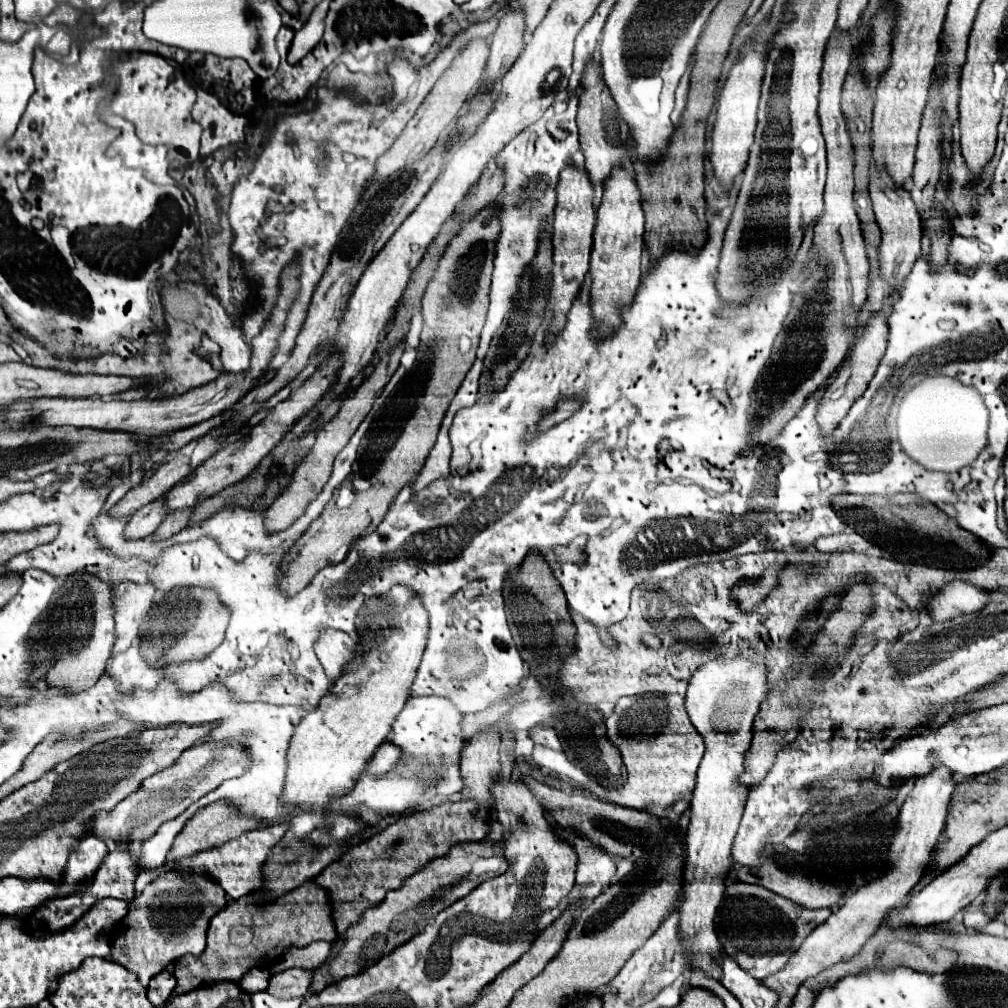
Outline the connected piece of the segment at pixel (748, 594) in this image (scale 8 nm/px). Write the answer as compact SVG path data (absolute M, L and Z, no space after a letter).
M764 573L762 577L758 577L756 581L746 581L736 589L736 597L740 599L744 609L750 609L752 603L756 603L760 597L764 597L772 585L776 583L776 577L772 577L772 573Z

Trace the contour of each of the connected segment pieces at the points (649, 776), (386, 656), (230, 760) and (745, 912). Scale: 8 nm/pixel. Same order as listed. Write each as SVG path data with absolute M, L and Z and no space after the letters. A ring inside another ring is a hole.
M680 695L622 697L614 715L606 719L606 727L608 737L618 745L628 767L628 783L606 789L600 799L664 815L674 801L692 795L696 787L696 769L704 755L704 743L700 733L690 725Z
M394 585L390 593L384 597L376 597L368 601L364 609L358 613L358 635L360 635L360 657L352 665L348 665L348 673L332 685L330 695L320 701L320 707L306 715L294 731L294 737L288 747L288 769L286 783L280 795L282 803L296 805L300 809L326 809L334 799L348 795L358 775L370 763L378 745L388 737L396 715L402 711L410 697L410 685L416 677L416 669L420 665L426 639L428 639L428 613L420 605L420 599L414 593L408 593L404 585Z
M200 743L190 747L174 761L172 767L144 779L144 783L124 801L120 801L112 811L96 813L92 819L92 831L88 831L88 835L94 835L102 841L146 841L162 823L178 817L184 809L216 789L222 781L242 775L244 767L246 761L240 753L238 743Z
M732 881L726 885L724 895L730 895L730 927L716 925L716 935L726 947L726 953L750 973L754 979L764 979L780 971L788 957L800 947L800 943L832 915L832 909L804 909L790 899L764 889L762 885ZM800 927L800 931L798 931Z

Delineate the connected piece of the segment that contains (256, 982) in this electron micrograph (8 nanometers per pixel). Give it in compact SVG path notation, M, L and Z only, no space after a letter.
M250 969L236 983L248 993L256 993L256 991L264 991L268 987L268 977L270 977L270 971L266 971L266 969Z

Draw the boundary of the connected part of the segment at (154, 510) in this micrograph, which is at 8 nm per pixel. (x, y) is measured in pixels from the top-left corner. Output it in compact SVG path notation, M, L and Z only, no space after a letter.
M162 497L158 501L152 501L148 507L142 507L138 509L126 529L124 529L124 537L126 539L144 539L148 535L152 535L156 531L156 527L162 523L164 519L164 507L162 507Z

